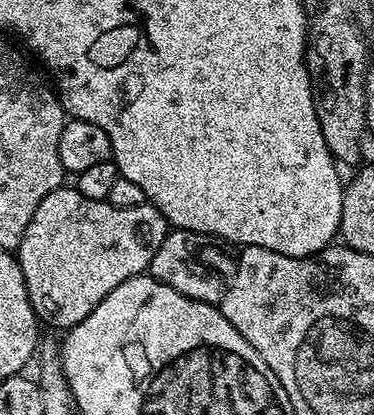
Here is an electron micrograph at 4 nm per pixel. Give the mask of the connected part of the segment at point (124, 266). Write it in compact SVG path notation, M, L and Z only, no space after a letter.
M61 186L45 198L41 206L33 210L33 219L25 226L25 234L17 249L21 274L25 278L25 290L40 321L48 320L62 330L69 330L81 323L121 282L134 276L142 276L151 268L153 254L165 242L169 231L166 218L152 204L142 204L133 210L121 210L106 200L85 198L78 187Z

